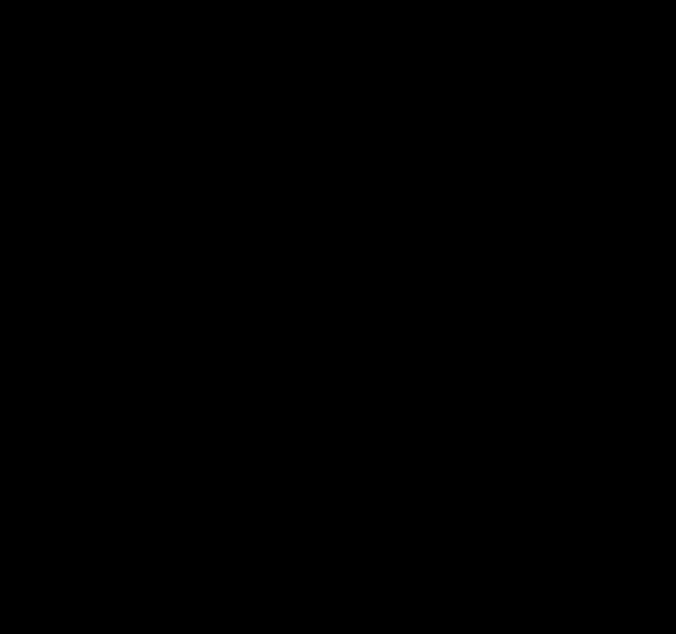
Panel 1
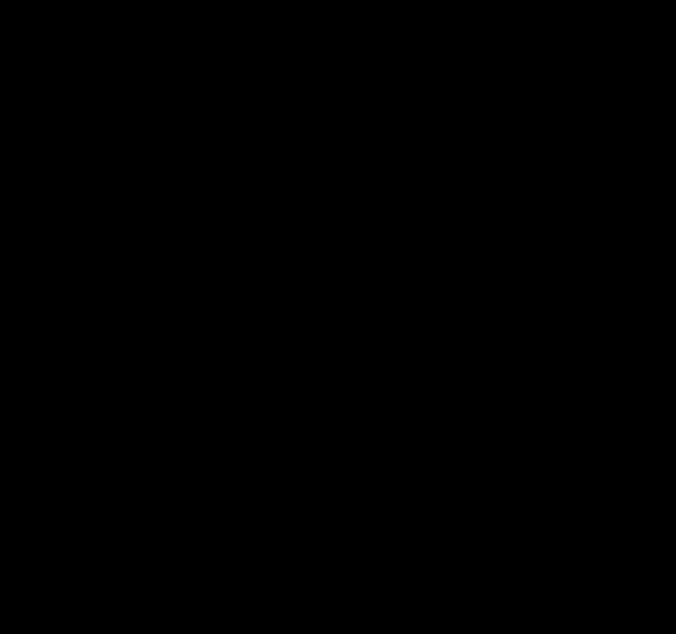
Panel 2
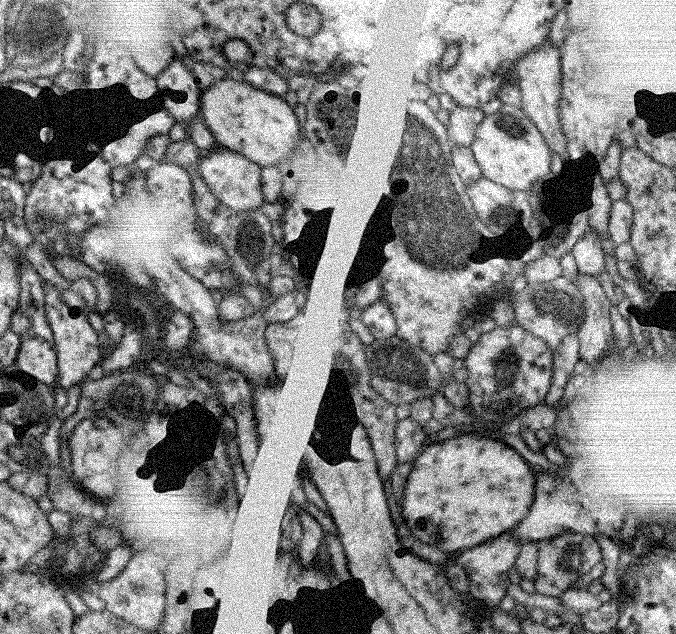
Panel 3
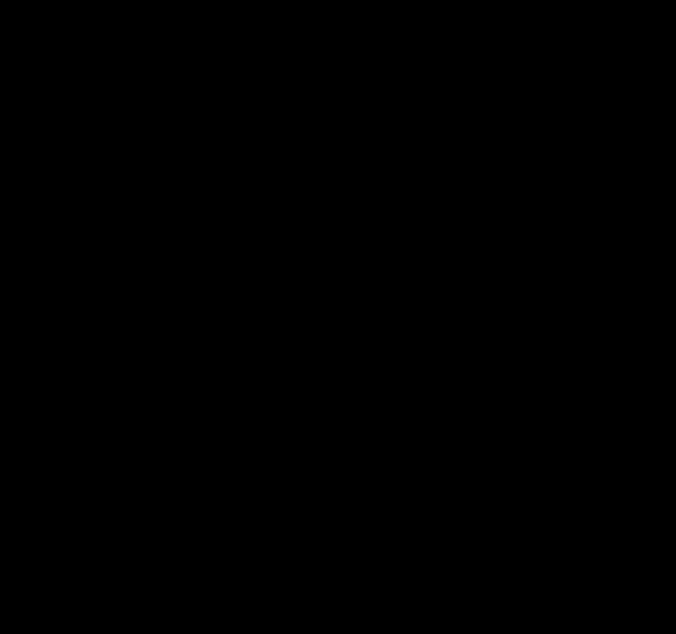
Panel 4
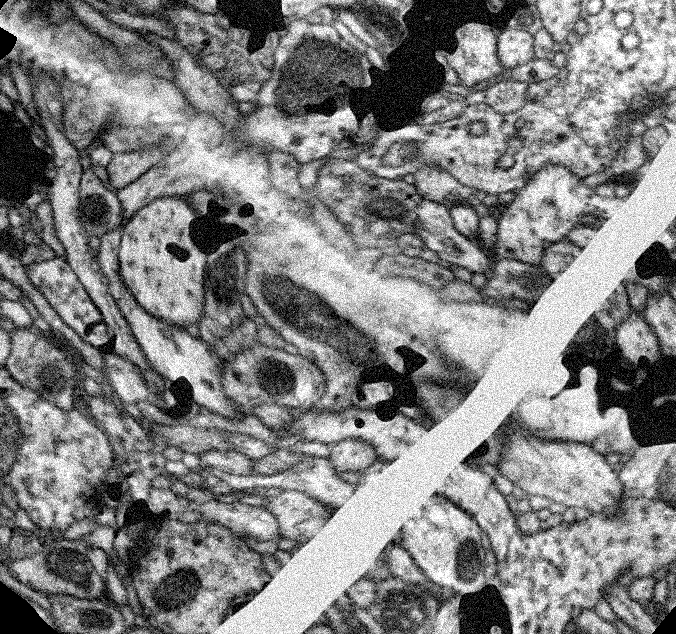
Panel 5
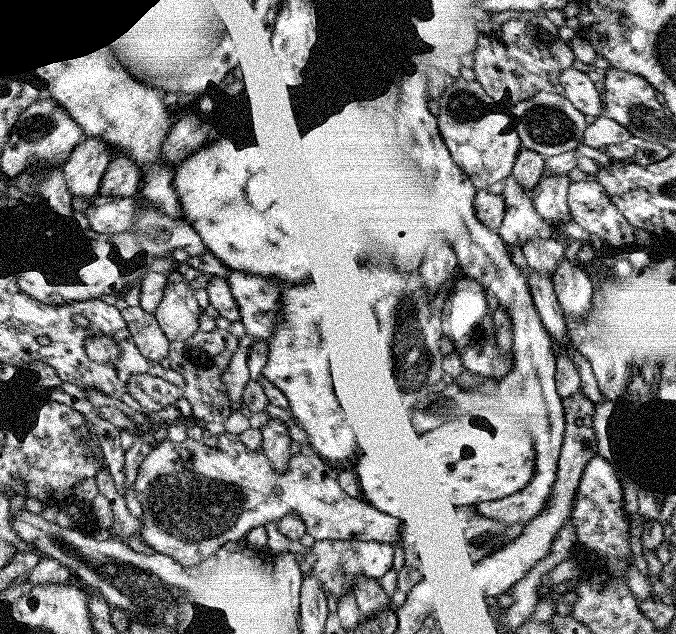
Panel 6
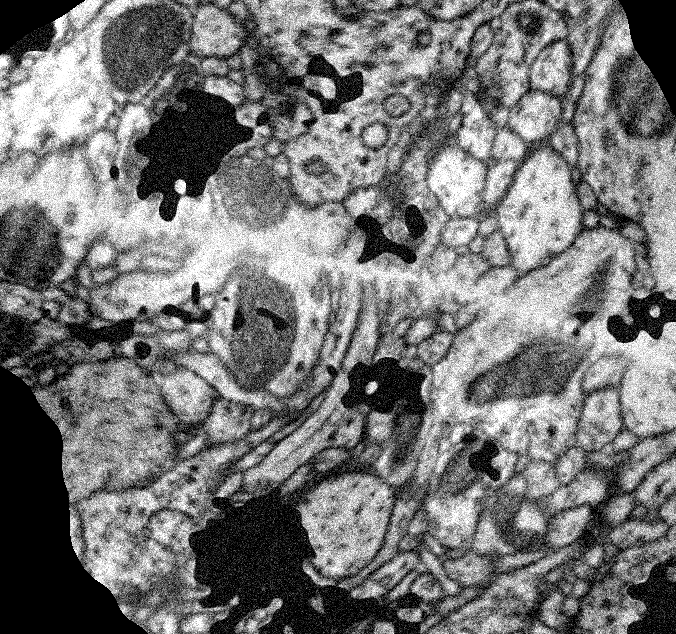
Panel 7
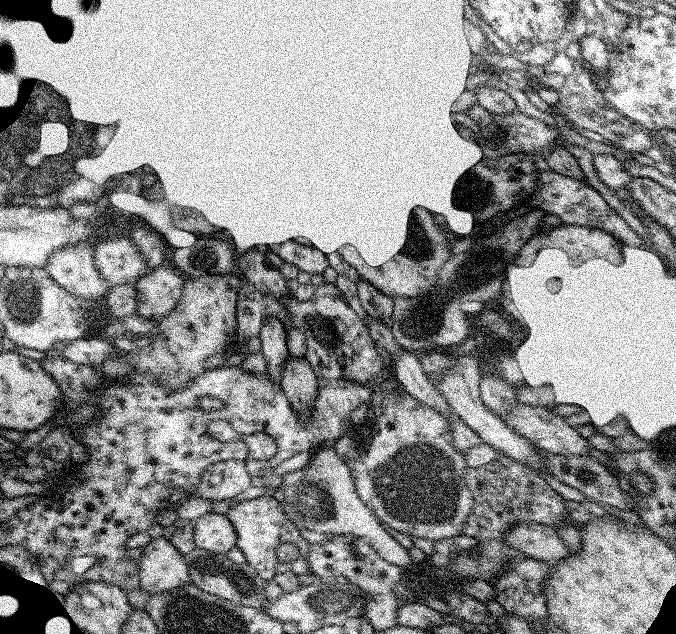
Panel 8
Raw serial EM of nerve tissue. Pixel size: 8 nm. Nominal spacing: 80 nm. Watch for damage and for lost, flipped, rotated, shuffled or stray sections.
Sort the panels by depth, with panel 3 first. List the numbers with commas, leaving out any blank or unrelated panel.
3, 7, 8, 5, 6

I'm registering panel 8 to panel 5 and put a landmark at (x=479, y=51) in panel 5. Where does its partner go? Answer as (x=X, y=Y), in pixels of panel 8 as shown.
(x=257, y=532)

